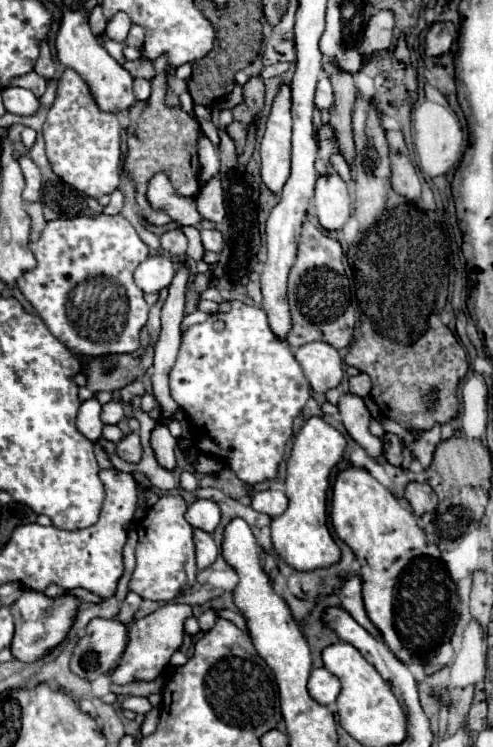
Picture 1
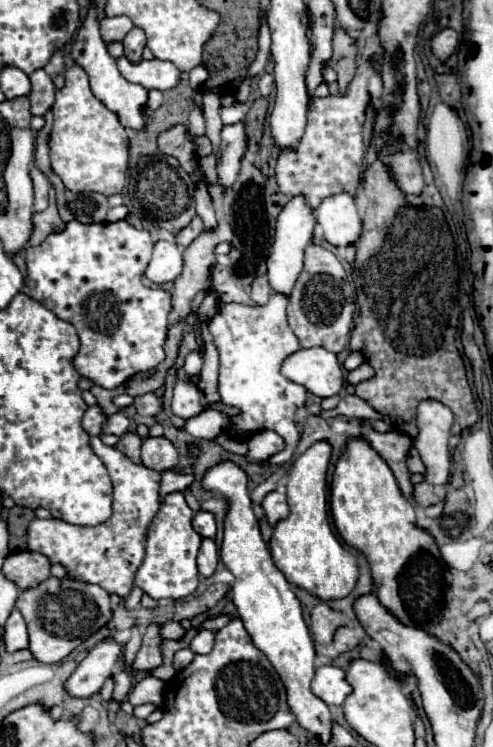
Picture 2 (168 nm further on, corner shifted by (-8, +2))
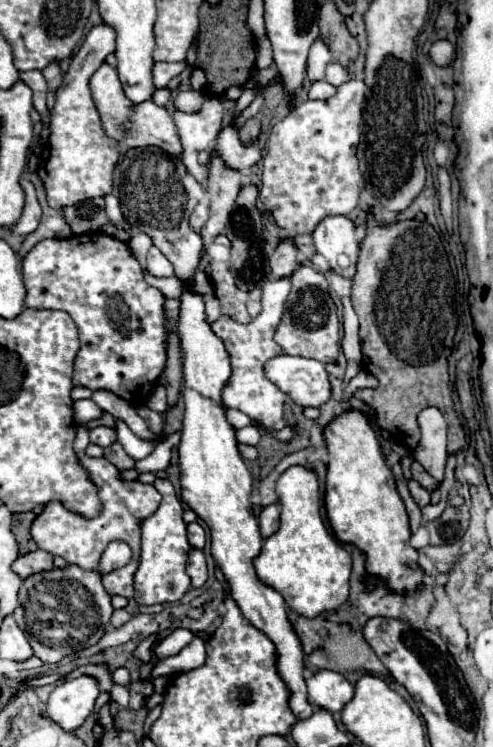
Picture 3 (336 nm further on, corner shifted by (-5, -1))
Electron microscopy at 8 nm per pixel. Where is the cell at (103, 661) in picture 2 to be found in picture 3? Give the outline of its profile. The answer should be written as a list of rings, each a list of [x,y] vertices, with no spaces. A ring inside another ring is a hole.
[[[77,677],[59,683],[43,709],[43,715],[65,731],[75,731],[93,713],[99,687],[93,677]]]

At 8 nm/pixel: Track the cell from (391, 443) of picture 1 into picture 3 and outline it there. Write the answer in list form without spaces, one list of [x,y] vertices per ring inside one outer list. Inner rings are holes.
[[[415,461],[413,467],[411,467],[411,475],[413,475],[413,479],[415,479],[421,487],[425,487],[427,491],[435,491],[437,485],[439,485],[439,483],[437,483],[437,481],[435,481],[435,479],[433,479],[417,461]]]

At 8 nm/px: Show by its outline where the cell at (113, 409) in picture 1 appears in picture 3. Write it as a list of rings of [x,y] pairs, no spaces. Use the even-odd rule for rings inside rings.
[[[97,427],[91,431],[91,443],[99,445],[99,447],[107,447],[111,443],[115,443],[115,429],[109,427]]]

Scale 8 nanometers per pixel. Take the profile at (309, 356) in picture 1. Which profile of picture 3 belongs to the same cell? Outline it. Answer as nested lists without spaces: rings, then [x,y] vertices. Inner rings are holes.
[[[279,355],[265,363],[265,377],[299,407],[321,407],[331,397],[325,365],[315,359]]]

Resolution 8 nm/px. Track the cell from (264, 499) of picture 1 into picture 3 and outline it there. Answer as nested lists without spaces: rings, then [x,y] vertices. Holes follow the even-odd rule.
[[[269,505],[261,511],[259,527],[261,527],[261,537],[263,539],[271,537],[279,529],[279,505]]]

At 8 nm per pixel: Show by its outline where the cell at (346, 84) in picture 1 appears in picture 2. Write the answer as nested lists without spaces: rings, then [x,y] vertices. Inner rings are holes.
[[[336,28],[334,30],[334,54],[332,54],[330,66],[338,74],[338,92],[340,94],[346,92],[348,84],[354,78],[356,54],[358,54],[358,50],[356,50],[354,40],[342,28]]]

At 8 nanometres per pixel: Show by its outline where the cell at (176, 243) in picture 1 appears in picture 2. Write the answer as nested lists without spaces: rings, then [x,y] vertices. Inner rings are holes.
[[[196,216],[186,228],[182,228],[182,230],[174,236],[174,242],[180,244],[180,246],[190,246],[200,234],[202,234],[202,220]]]

